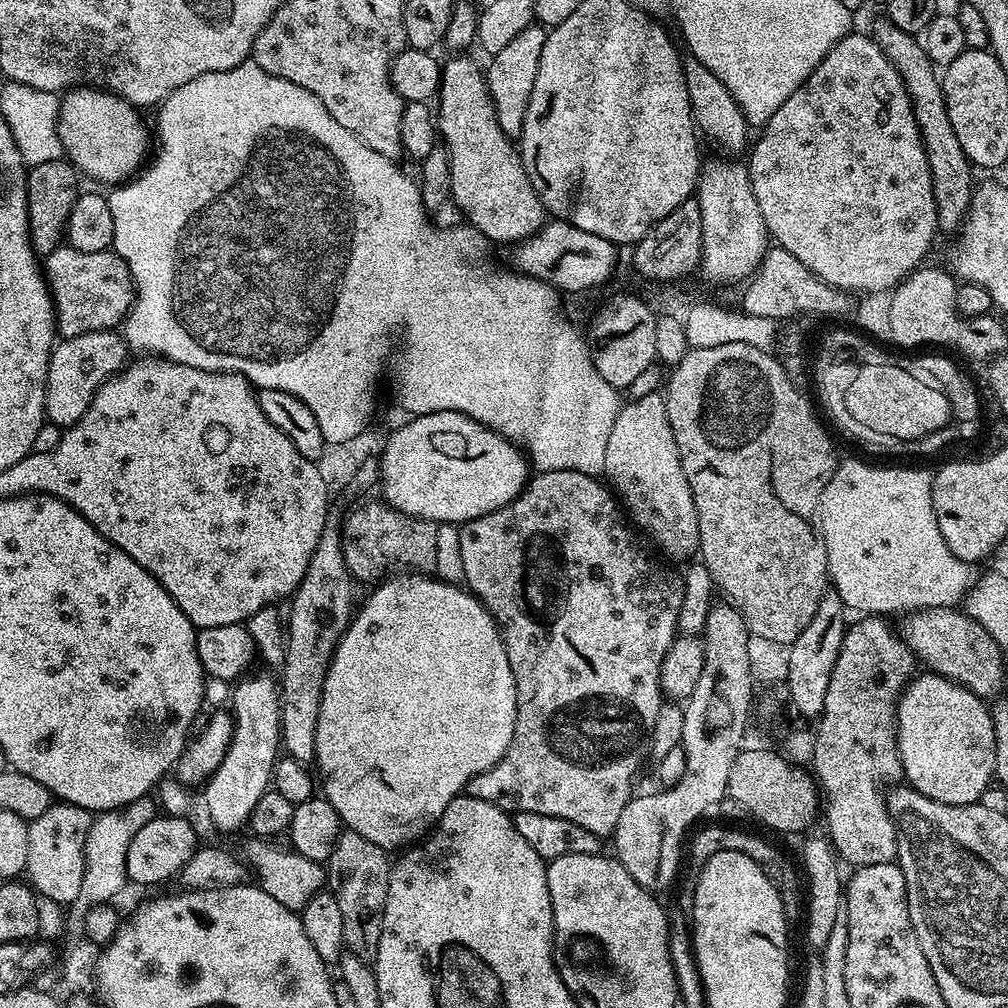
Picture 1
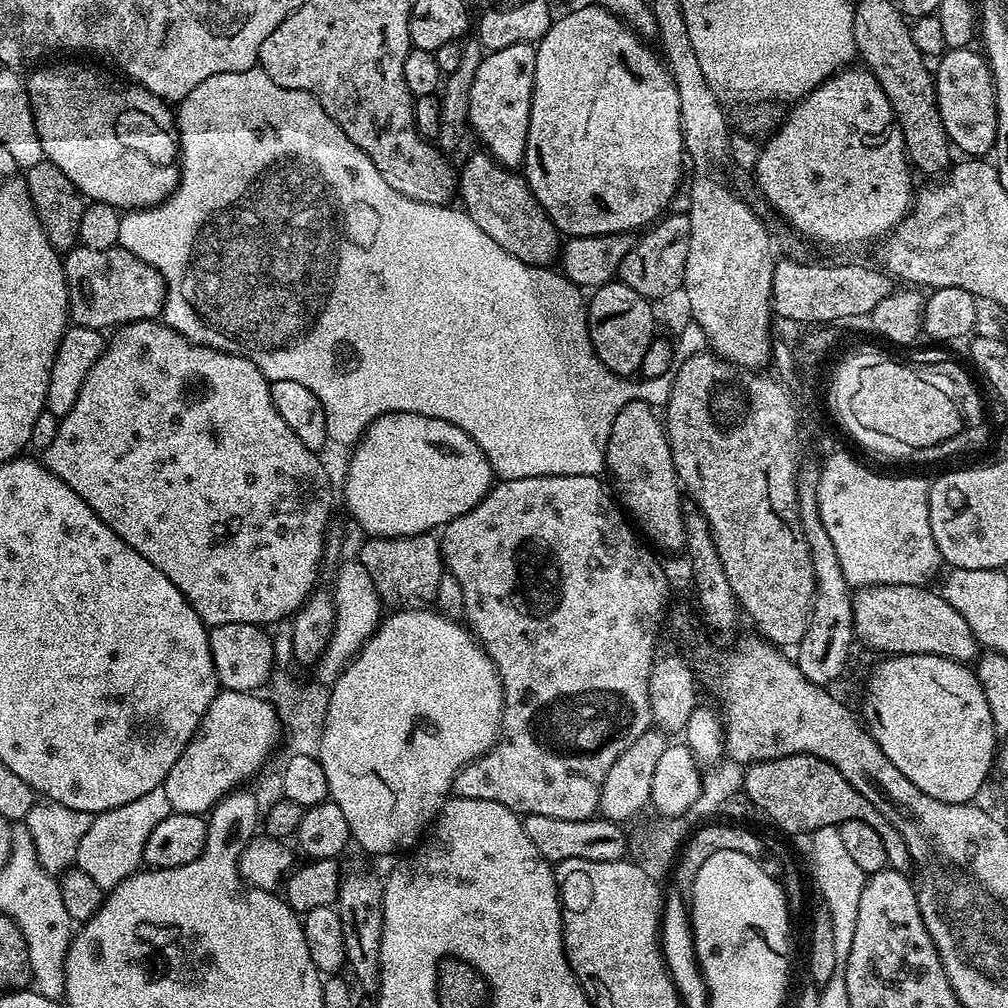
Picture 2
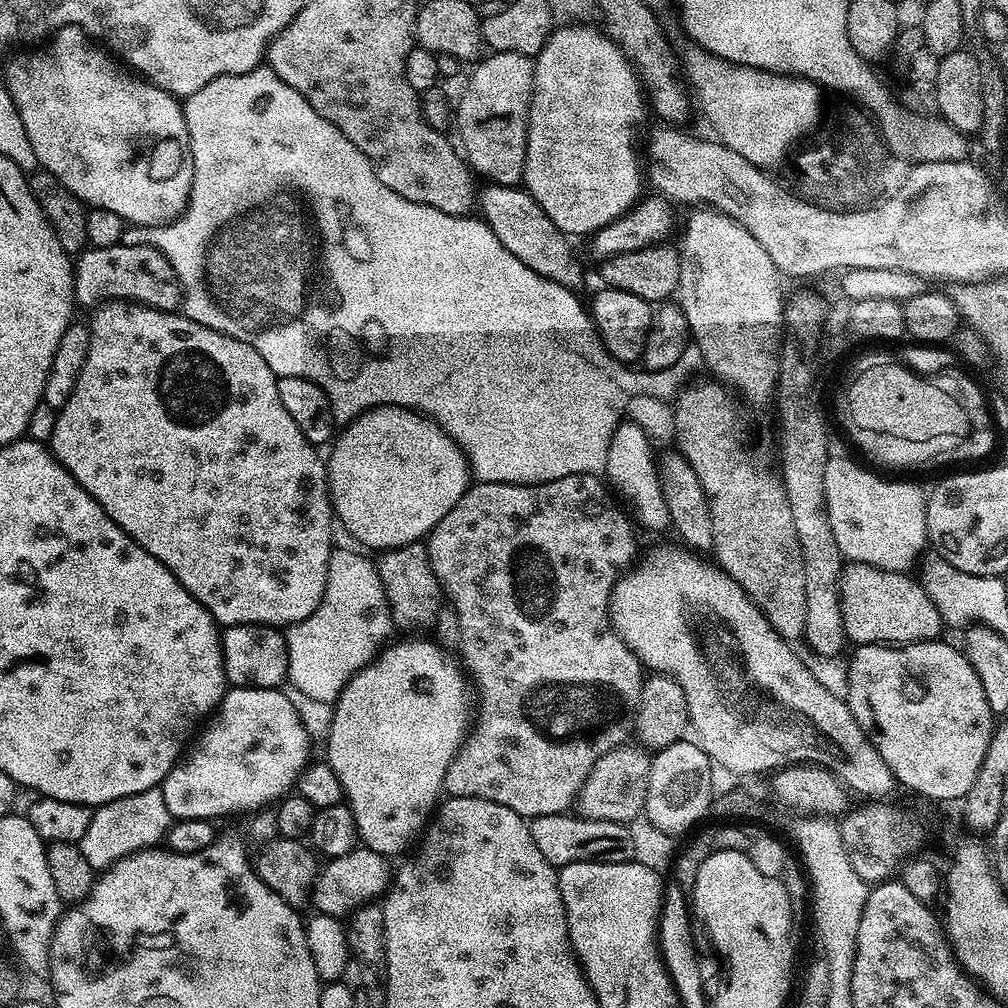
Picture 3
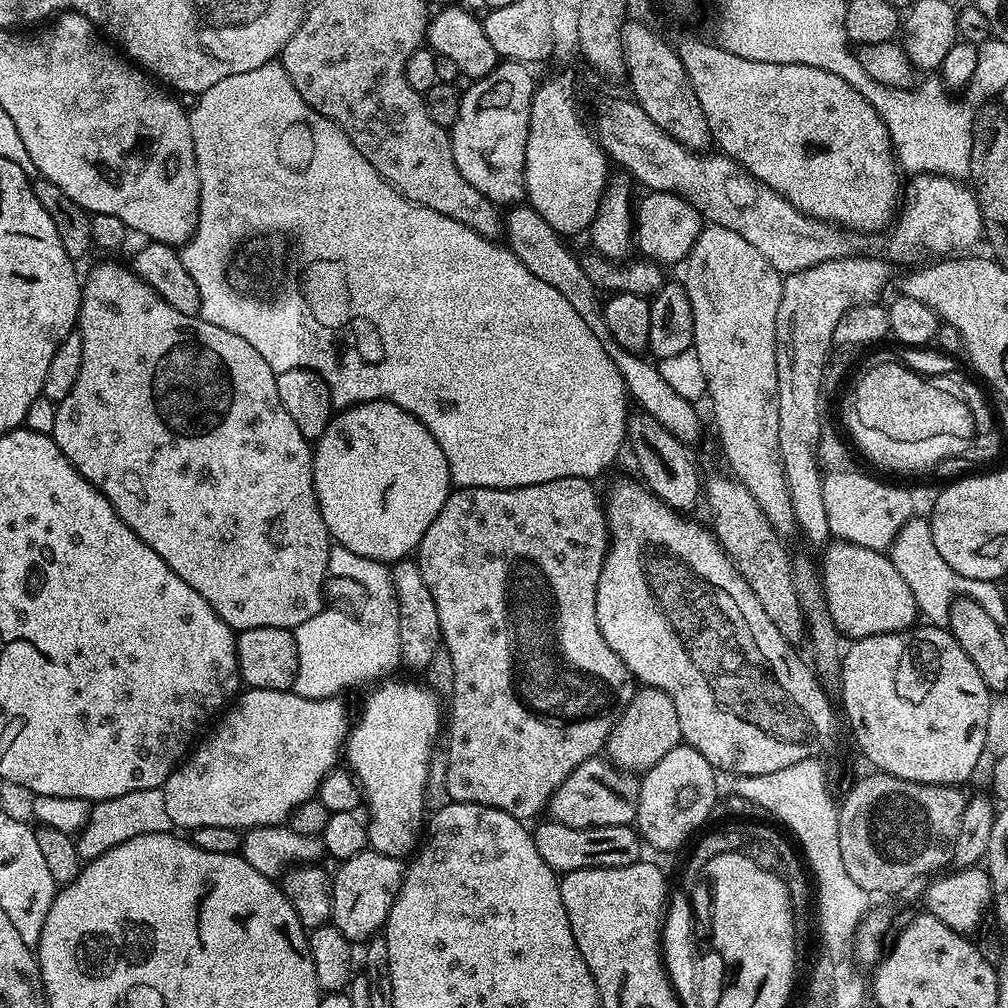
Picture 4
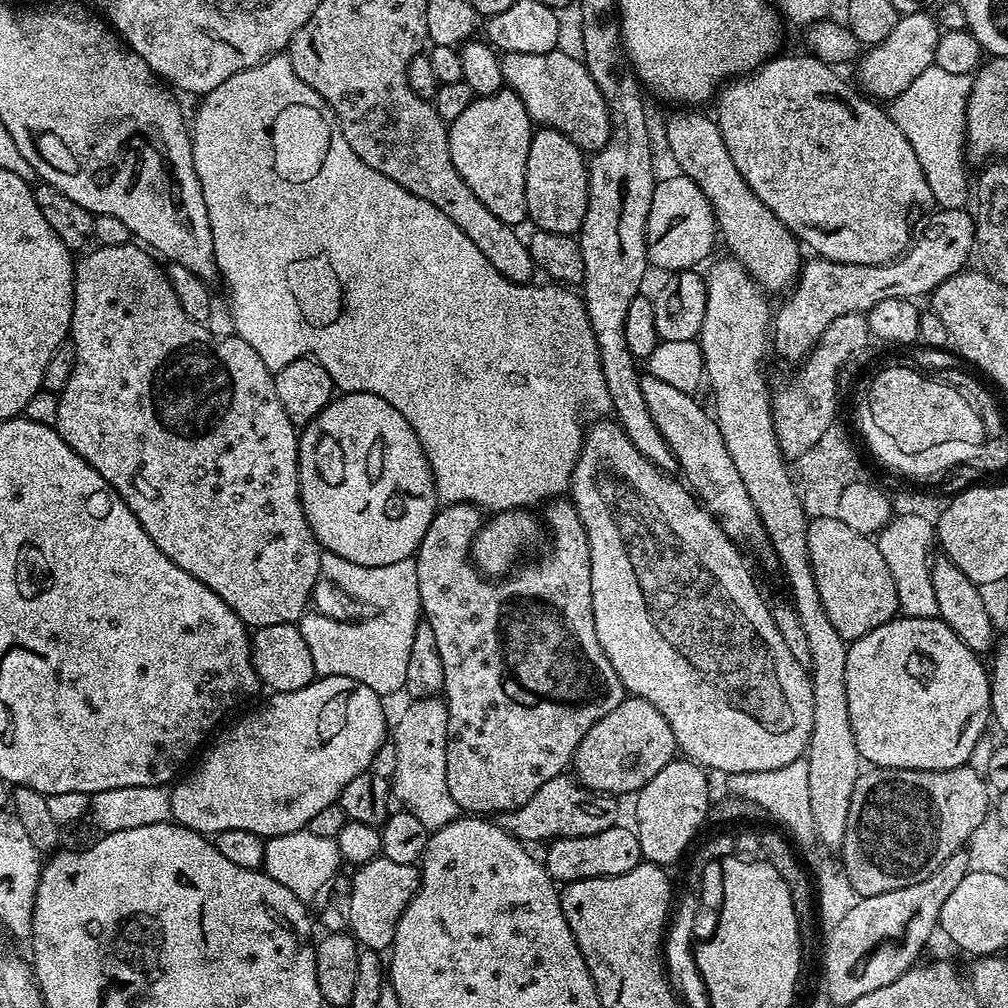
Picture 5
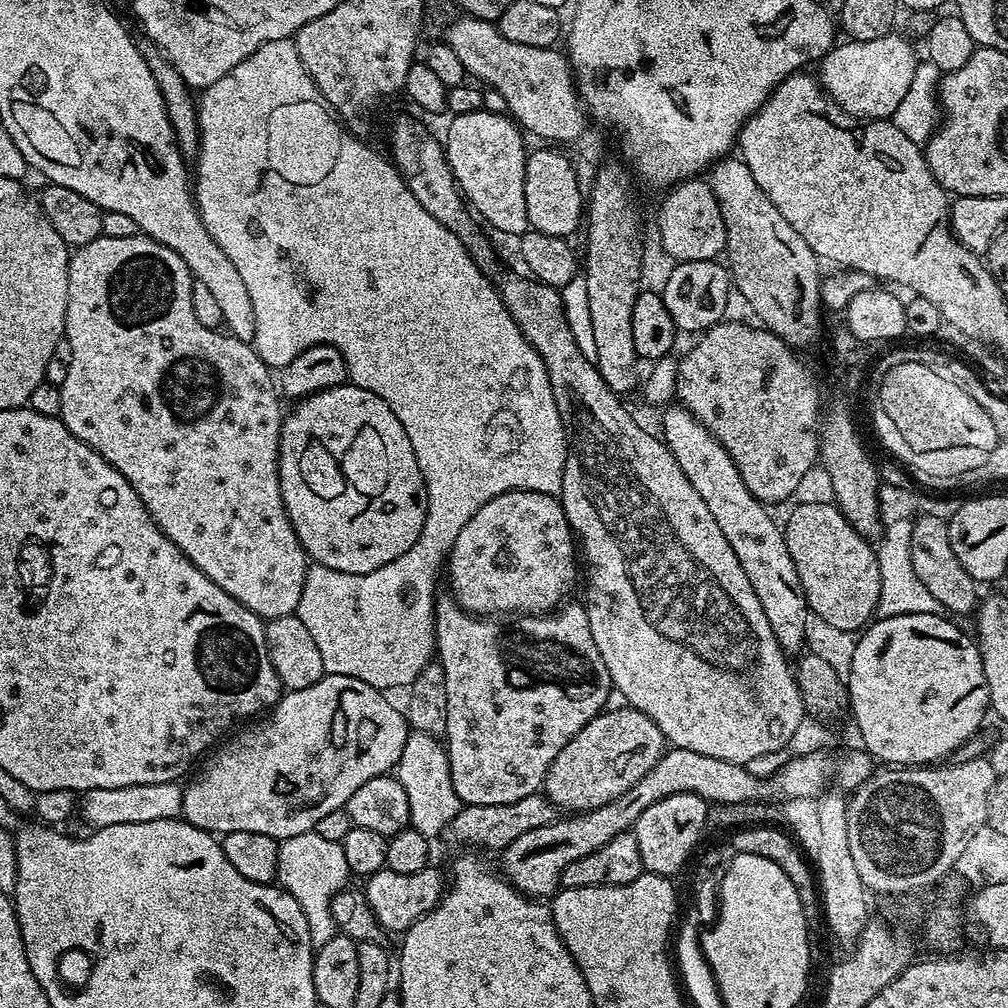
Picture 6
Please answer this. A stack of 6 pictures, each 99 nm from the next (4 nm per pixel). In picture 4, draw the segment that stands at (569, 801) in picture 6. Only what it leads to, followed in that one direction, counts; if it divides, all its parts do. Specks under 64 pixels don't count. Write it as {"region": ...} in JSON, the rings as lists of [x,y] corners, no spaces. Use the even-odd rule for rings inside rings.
{"region":[[[640,686],[632,695],[630,706],[626,706],[626,710],[612,727],[606,745],[606,756],[621,772],[643,774],[662,762],[662,758],[666,758],[666,754],[670,754],[670,750],[674,750],[680,743],[682,737],[674,702],[670,702],[668,695],[660,688]]]}

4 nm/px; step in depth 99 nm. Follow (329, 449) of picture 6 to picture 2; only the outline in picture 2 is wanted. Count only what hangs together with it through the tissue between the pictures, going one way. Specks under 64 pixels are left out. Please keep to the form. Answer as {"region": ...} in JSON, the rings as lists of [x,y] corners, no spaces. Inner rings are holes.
{"region":[[[388,412],[378,417],[351,452],[352,461],[348,464],[348,477],[344,480],[344,500],[357,526],[372,538],[417,536],[443,529],[454,518],[466,514],[466,510],[478,506],[494,483],[490,462],[470,434],[458,430],[458,426],[450,422],[419,416],[416,412]]]}

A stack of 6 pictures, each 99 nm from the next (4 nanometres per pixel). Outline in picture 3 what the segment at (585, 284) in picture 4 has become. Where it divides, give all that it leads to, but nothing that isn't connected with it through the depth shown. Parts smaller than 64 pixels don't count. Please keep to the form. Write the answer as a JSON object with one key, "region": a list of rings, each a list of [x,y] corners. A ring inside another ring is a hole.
{"region":[[[488,186],[479,193],[478,208],[482,213],[485,224],[494,230],[494,238],[522,262],[522,266],[530,266],[534,274],[542,274],[550,282],[558,282],[558,286],[566,286],[573,290],[580,290],[584,284],[584,268],[572,249],[573,241],[546,218],[546,210],[534,202],[534,198],[523,187],[513,186],[502,188]]]}

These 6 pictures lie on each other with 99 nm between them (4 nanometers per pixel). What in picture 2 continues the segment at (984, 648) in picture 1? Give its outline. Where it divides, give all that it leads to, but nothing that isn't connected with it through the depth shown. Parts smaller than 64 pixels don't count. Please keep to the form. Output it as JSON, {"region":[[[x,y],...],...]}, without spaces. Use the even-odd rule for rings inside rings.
{"region":[[[872,584],[868,588],[859,589],[852,597],[852,627],[857,641],[860,640],[868,648],[880,654],[934,654],[942,658],[972,662],[978,656],[978,641],[975,634],[966,626],[962,618],[950,602],[939,591],[931,592],[928,586],[894,586],[893,584]]]}

